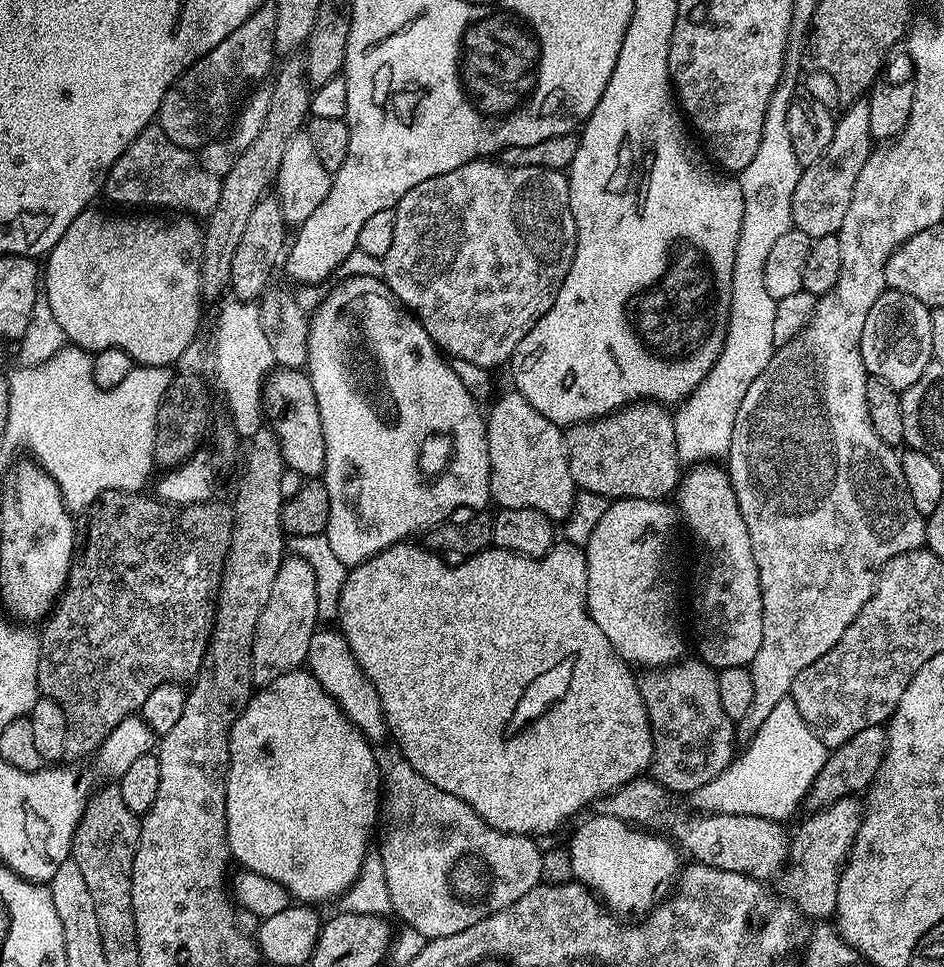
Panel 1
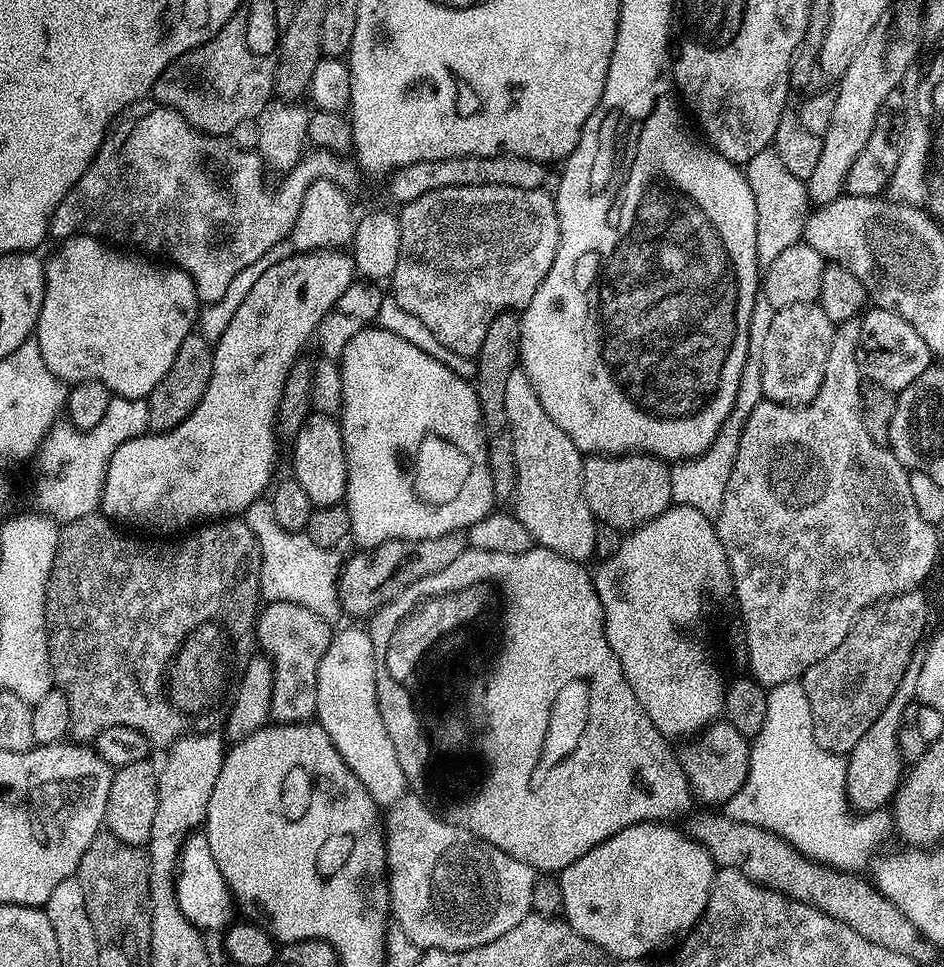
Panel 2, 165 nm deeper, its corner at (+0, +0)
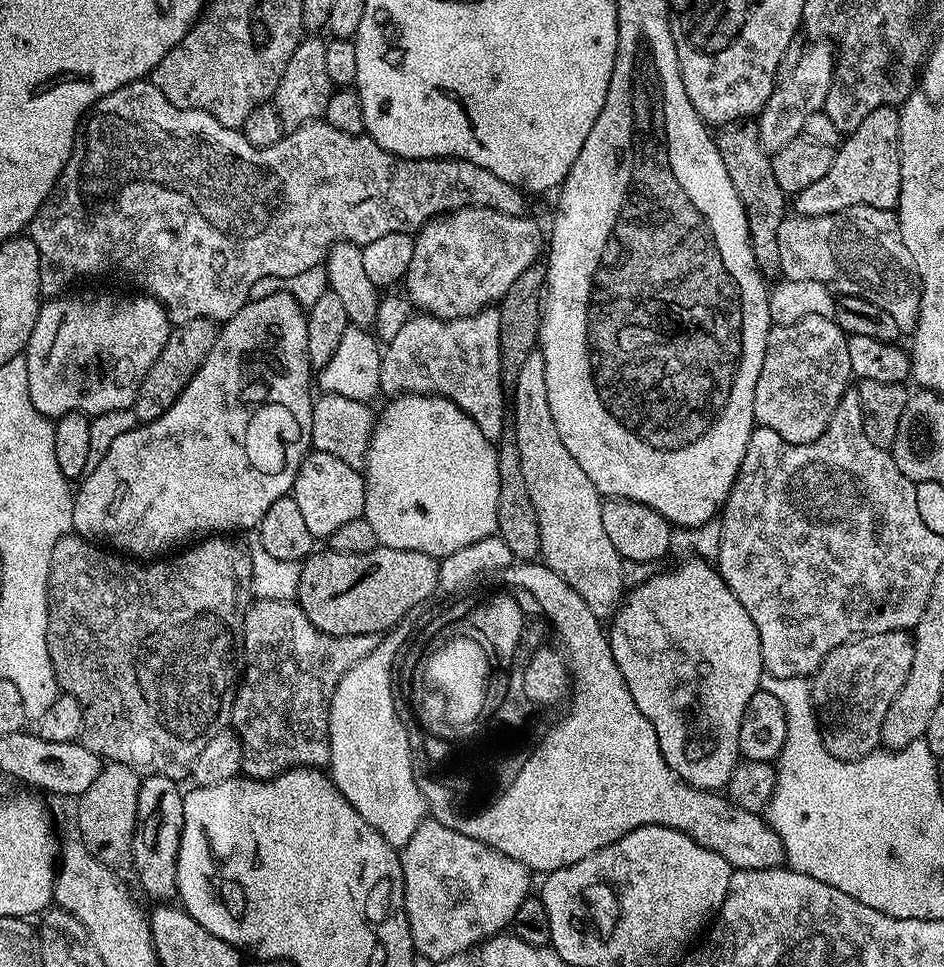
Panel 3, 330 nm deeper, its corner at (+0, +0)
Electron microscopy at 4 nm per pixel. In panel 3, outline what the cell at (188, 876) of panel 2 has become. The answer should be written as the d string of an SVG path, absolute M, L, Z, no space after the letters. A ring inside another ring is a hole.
M163 774L145 775L140 782L131 867L136 868L136 876L140 879L145 894L153 896L153 901L156 902L168 902L176 896L176 859L180 845L180 831L184 825L184 792L180 787L177 781L166 778Z

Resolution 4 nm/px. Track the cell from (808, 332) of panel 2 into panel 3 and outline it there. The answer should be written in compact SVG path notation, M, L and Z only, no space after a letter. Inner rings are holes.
M810 314L810 318L802 318L793 324L777 324L768 331L766 338L766 354L762 358L762 374L758 374L758 386L754 386L754 418L757 425L761 428L774 430L774 434L782 434L782 438L791 444L809 444L814 442L826 430L842 394L850 387L850 381L853 379L852 367L850 366L850 346L848 345L848 333L842 331L836 325L835 319L831 316L819 316Z

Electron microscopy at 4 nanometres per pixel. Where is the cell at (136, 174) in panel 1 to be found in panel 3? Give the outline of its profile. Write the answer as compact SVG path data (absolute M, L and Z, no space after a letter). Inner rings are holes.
M145 78L142 80L135 80L130 82L126 86L122 86L118 90L114 90L110 94L106 94L102 97L98 103L92 105L88 109L79 129L76 138L76 144L72 148L70 158L66 162L66 166L62 170L62 174L58 178L58 182L54 186L54 190L48 196L48 199L44 201L44 205L38 210L38 214L34 214L34 218L29 222L26 229L27 235L34 242L34 246L38 246L38 254L40 255L40 294L44 298L55 298L65 291L64 288L67 284L72 284L75 280L80 280L83 276L104 276L107 272L125 272L134 283L137 284L137 289L143 290L147 295L153 296L154 299L161 304L164 309L168 312L169 321L173 325L185 324L188 320L194 318L206 318L207 320L214 320L217 322L223 322L234 314L238 314L238 310L242 310L242 306L248 303L250 297L253 295L252 287L255 286L259 280L268 280L271 276L289 276L289 278L295 278L301 276L303 272L313 271L317 266L316 263L323 261L328 255L328 249L333 244L341 243L341 241L349 244L359 244L365 246L368 243L374 242L375 239L383 238L386 234L394 234L395 232L407 233L409 229L416 230L421 226L428 223L430 220L436 219L441 214L447 214L449 212L455 212L457 208L493 208L498 210L502 214L514 214L515 216L521 215L525 211L524 208L524 196L525 193L521 189L515 188L510 182L504 182L502 178L498 178L498 174L490 174L490 170L486 170L482 166L474 166L474 162L466 162L465 160L453 160L451 158L445 158L442 160L407 160L401 156L395 156L390 154L386 150L382 150L382 146L378 146L376 140L371 140L366 134L363 136L351 136L350 134L342 134L342 130L334 130L334 126L323 122L313 122L310 124L304 124L300 128L293 128L285 136L280 139L274 146L266 146L265 148L259 148L258 146L250 146L250 142L246 142L243 131L235 128L227 128L222 126L222 122L218 122L210 114L205 112L199 112L193 108L179 108L174 106L167 98L160 93L154 85L152 85L151 79Z

